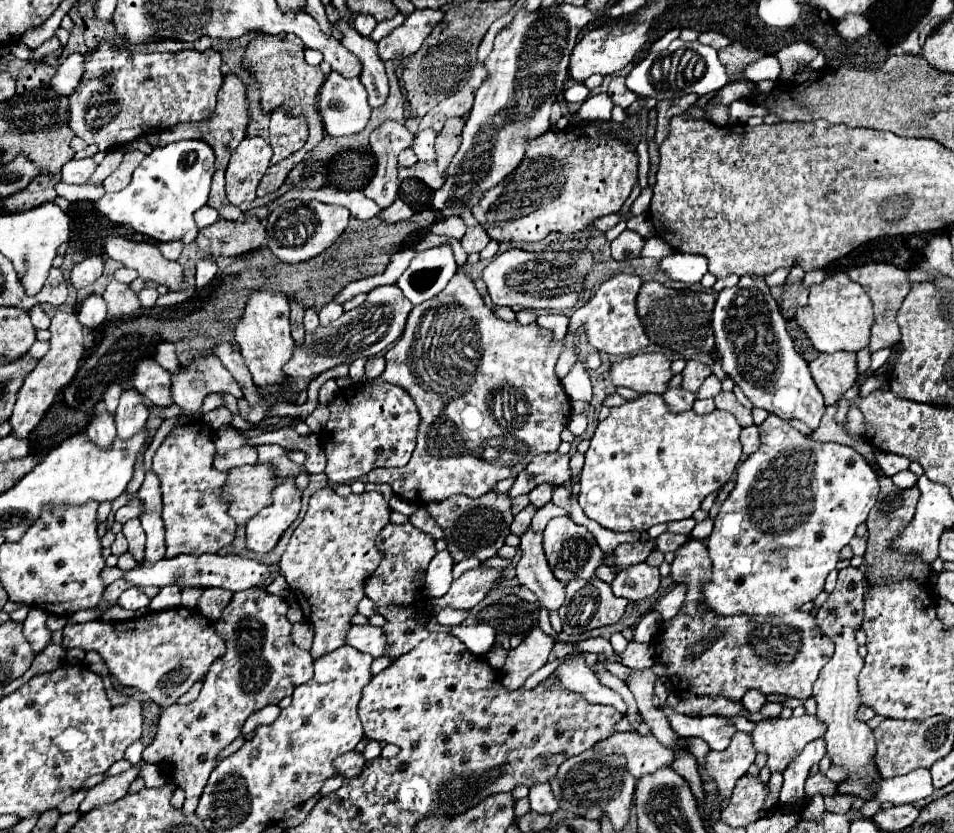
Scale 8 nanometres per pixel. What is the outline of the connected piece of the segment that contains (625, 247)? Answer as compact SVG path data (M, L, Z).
M633 230L621 232L621 234L611 242L613 258L615 258L615 260L629 260L629 258L639 256L643 242L645 242L645 240L643 240L637 232L633 232Z

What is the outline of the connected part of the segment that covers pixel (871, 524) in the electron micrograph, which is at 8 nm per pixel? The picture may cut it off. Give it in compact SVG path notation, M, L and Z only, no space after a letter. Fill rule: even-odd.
M875 470L879 476L879 484L881 484L881 492L877 496L877 504L873 506L873 510L869 512L867 518L867 550L865 550L865 582L869 586L873 584L883 584L889 580L903 580L905 576L911 576L913 580L923 580L929 586L933 586L937 582L937 572L927 566L921 556L917 556L915 552L911 554L901 554L897 552L897 548L893 548L893 540L903 532L903 528L907 524L911 524L913 516L915 516L915 504L919 500L919 490L917 486L909 488L909 490L901 490L897 488L889 476L885 476L881 470Z

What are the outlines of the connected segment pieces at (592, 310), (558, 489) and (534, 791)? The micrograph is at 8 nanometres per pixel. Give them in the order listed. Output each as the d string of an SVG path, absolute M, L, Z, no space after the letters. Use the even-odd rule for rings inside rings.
M617 274L605 280L599 286L599 290L593 294L593 298L573 312L571 328L575 330L581 324L585 324L589 344L601 352L611 355L633 355L641 352L649 344L649 338L635 310L635 298L639 286L641 286L641 276L637 274Z
M555 485L553 486L551 501L561 508L567 508L569 506L569 496L571 496L571 490L565 488L565 486Z
M533 784L529 790L529 802L531 810L537 814L553 814L559 808L549 784Z

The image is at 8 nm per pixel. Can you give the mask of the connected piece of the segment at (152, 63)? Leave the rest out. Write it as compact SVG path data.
M99 42L95 50L91 50L91 52L85 54L85 76L81 78L81 84L75 88L75 92L67 96L67 100L69 100L67 124L69 124L69 128L73 128L75 136L83 138L87 144L95 144L99 148L99 152L107 154L111 150L117 150L117 148L123 148L123 146L131 144L133 140L145 138L153 130L155 132L163 132L165 128L173 128L173 126L183 124L183 122L199 122L199 120L211 118L215 114L217 92L219 92L219 88L223 84L223 74L219 70L219 66L221 66L221 52L217 52L213 48L209 48L205 52L197 52L197 50L181 50L181 52L133 52L133 50L117 46L115 42Z

